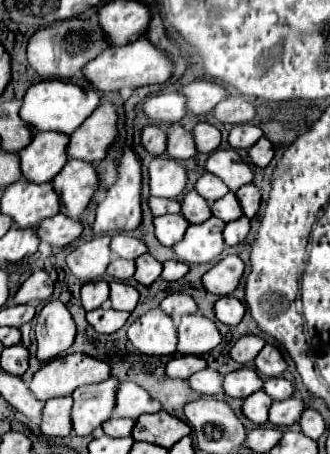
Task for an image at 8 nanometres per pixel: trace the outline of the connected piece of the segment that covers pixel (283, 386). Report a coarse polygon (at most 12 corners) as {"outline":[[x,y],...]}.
{"outline":[[284,377],[266,379],[264,391],[274,401],[292,397],[294,387]]}

